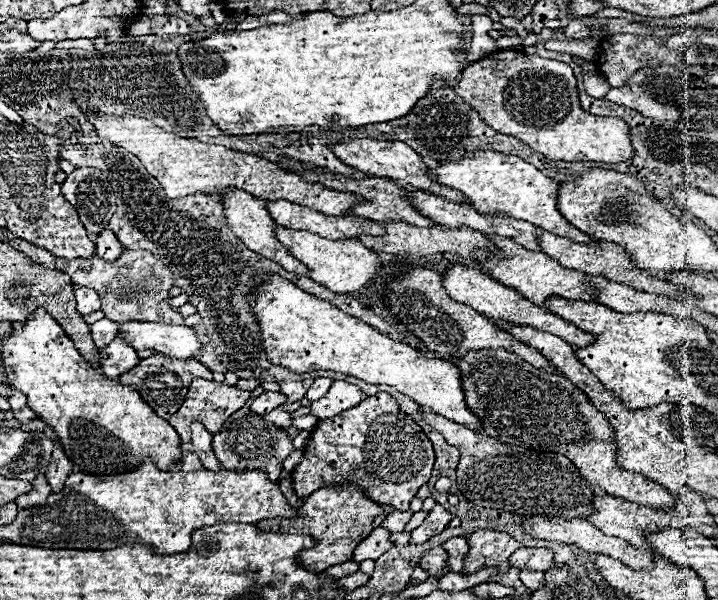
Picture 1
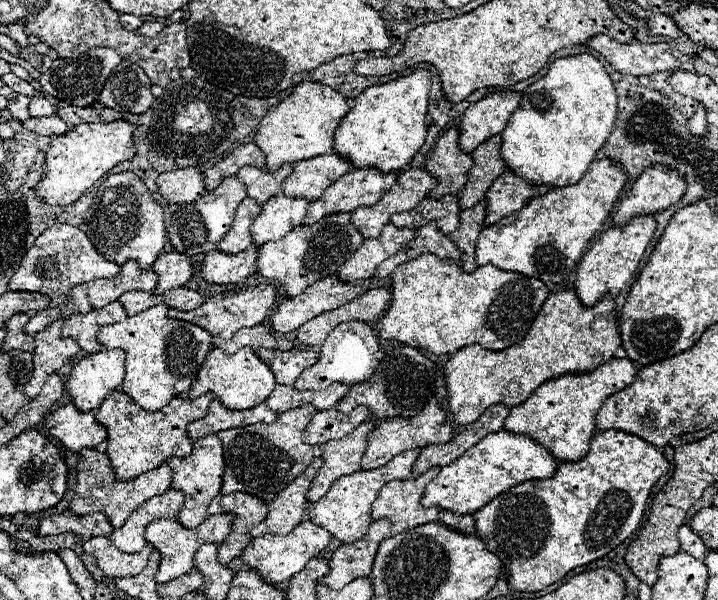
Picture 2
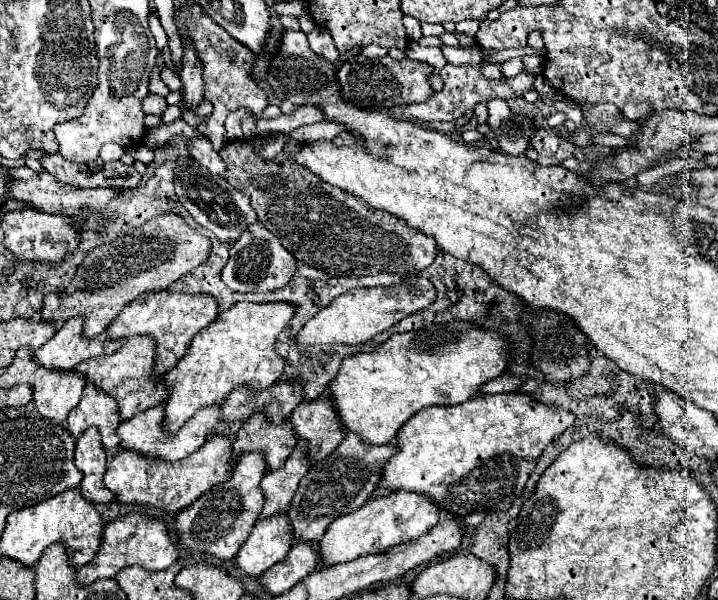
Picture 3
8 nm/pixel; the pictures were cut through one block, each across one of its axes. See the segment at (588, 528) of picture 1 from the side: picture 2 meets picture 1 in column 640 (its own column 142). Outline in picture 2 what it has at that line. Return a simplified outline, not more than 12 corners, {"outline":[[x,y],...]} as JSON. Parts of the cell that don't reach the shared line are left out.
{"outline":[[106,536],[88,538],[82,550],[106,578],[130,578],[144,570],[154,546],[140,554],[116,550]]}

